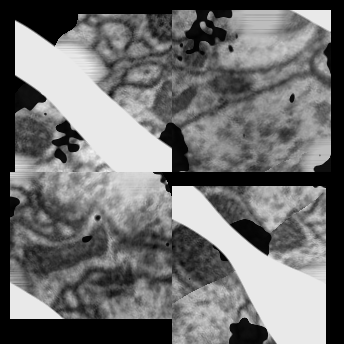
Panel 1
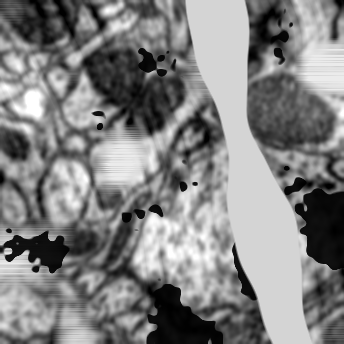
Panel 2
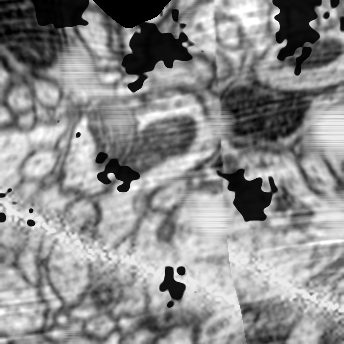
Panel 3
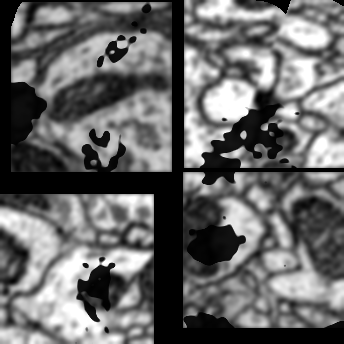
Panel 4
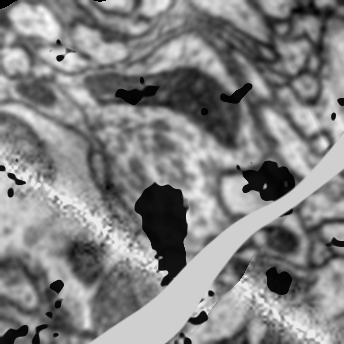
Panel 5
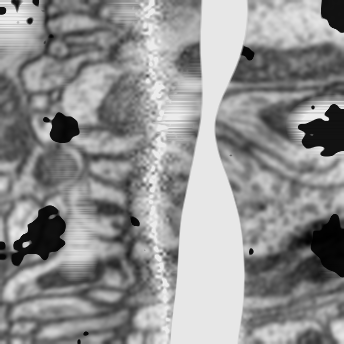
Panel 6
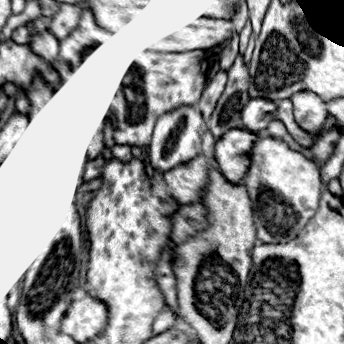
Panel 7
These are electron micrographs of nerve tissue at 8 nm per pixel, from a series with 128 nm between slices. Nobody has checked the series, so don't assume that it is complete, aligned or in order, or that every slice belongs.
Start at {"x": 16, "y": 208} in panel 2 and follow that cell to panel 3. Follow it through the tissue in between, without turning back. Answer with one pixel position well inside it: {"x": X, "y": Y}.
{"x": 28, "y": 264}

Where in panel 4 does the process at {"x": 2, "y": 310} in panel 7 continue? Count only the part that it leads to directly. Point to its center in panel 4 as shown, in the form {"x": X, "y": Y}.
{"x": 48, "y": 14}

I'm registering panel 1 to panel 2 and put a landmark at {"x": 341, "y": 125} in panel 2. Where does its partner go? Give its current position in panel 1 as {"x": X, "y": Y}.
{"x": 314, "y": 253}

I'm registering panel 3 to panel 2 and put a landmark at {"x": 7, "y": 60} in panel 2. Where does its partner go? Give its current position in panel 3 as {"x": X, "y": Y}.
{"x": 19, "y": 100}

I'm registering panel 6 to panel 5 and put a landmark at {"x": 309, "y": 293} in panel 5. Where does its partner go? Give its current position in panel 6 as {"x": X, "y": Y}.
{"x": 35, "y": 187}

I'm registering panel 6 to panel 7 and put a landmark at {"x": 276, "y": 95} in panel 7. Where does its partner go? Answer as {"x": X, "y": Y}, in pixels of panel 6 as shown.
{"x": 20, "y": 112}

